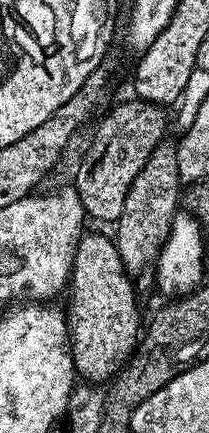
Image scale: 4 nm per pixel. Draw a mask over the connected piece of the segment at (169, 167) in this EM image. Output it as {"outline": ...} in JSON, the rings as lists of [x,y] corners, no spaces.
{"outline":[[[165,139],[160,145],[154,147],[150,155],[146,167],[142,167],[142,171],[138,171],[138,175],[134,179],[134,183],[130,183],[130,191],[126,195],[126,203],[122,203],[122,215],[115,221],[114,240],[116,250],[124,264],[124,270],[132,279],[138,279],[151,282],[154,277],[153,270],[156,268],[156,261],[160,257],[160,249],[164,245],[164,241],[168,238],[168,231],[172,226],[172,218],[178,212],[178,206],[182,201],[182,182],[180,180],[180,172],[178,171],[178,159],[176,158],[176,145],[171,140]]]}

